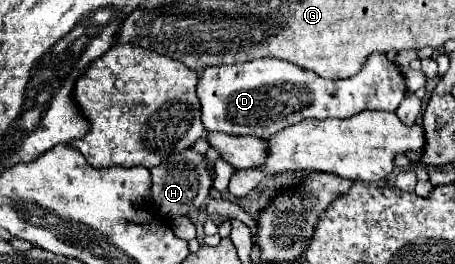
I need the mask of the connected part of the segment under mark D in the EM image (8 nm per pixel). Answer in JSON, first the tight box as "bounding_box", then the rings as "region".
{"bounding_box":[196,55,406,139],"region":[[[370,55],[362,71],[348,79],[322,79],[312,71],[280,59],[254,59],[240,65],[208,67],[196,87],[200,117],[206,131],[254,135],[268,139],[280,129],[304,119],[348,119],[360,111],[396,111],[406,95],[400,69],[386,55]]]}

